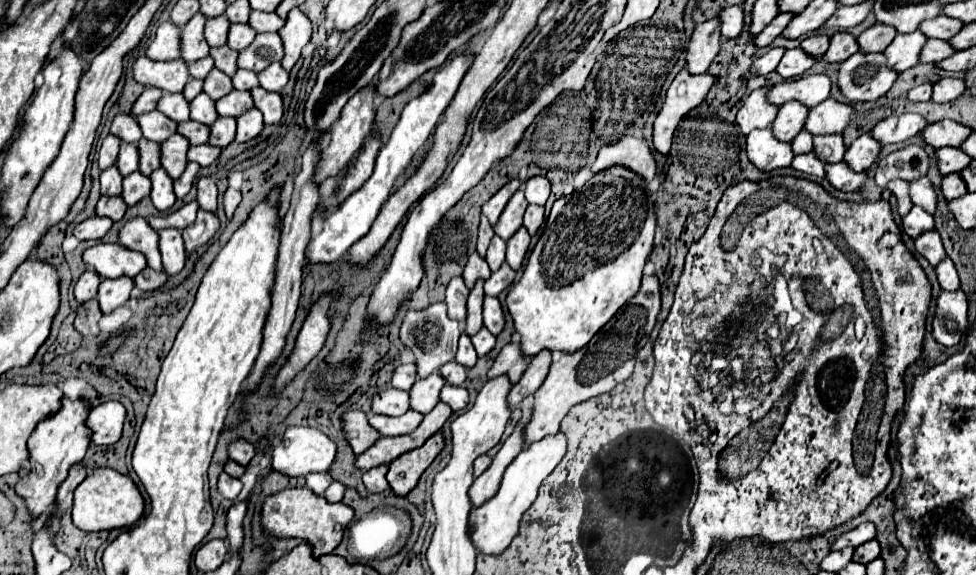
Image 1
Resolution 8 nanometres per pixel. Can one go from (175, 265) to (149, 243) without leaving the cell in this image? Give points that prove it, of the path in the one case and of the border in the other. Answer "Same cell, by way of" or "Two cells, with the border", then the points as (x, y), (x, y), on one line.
Two cells, with the border (158, 232), (159, 251), (161, 252), (162, 259), (162, 270)

